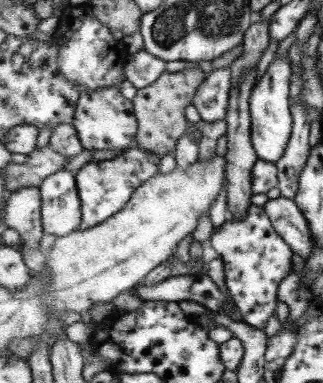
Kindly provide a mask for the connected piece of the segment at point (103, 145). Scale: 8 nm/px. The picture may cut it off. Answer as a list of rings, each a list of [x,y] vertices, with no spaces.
[[[110,87],[105,89],[93,90],[90,93],[82,93],[79,96],[77,112],[73,125],[77,128],[80,140],[85,149],[94,150],[116,150],[116,148],[127,151],[132,144],[132,138],[137,136],[139,131],[139,120],[135,113],[134,99],[128,100],[122,96],[119,88]]]

